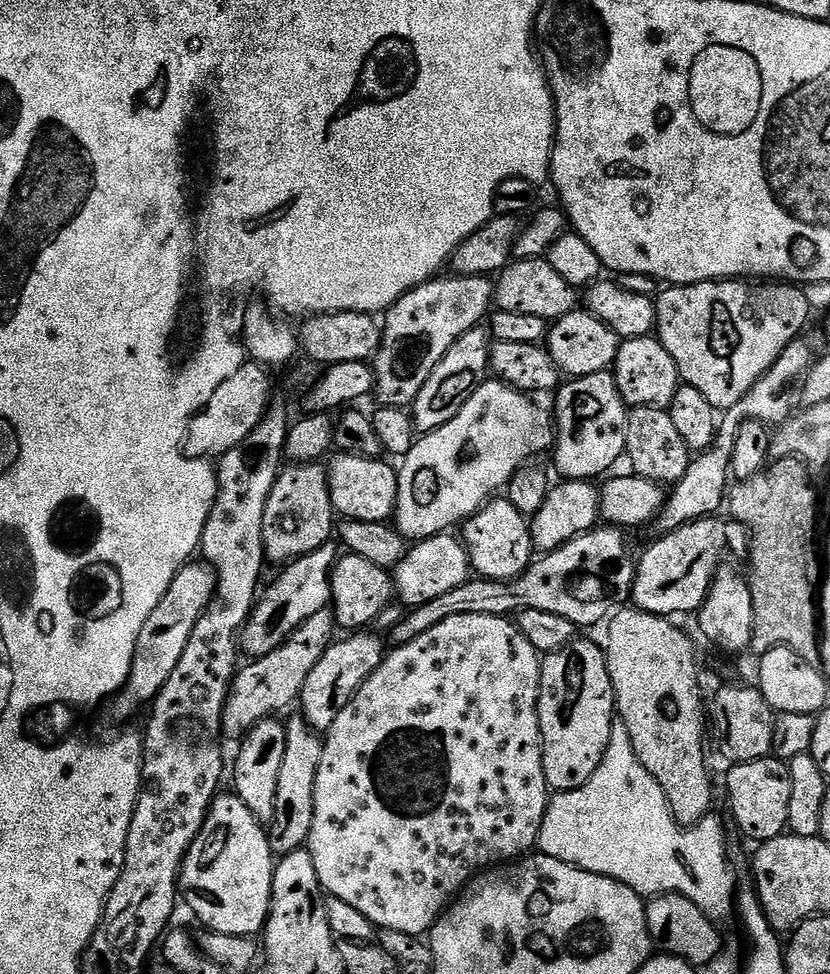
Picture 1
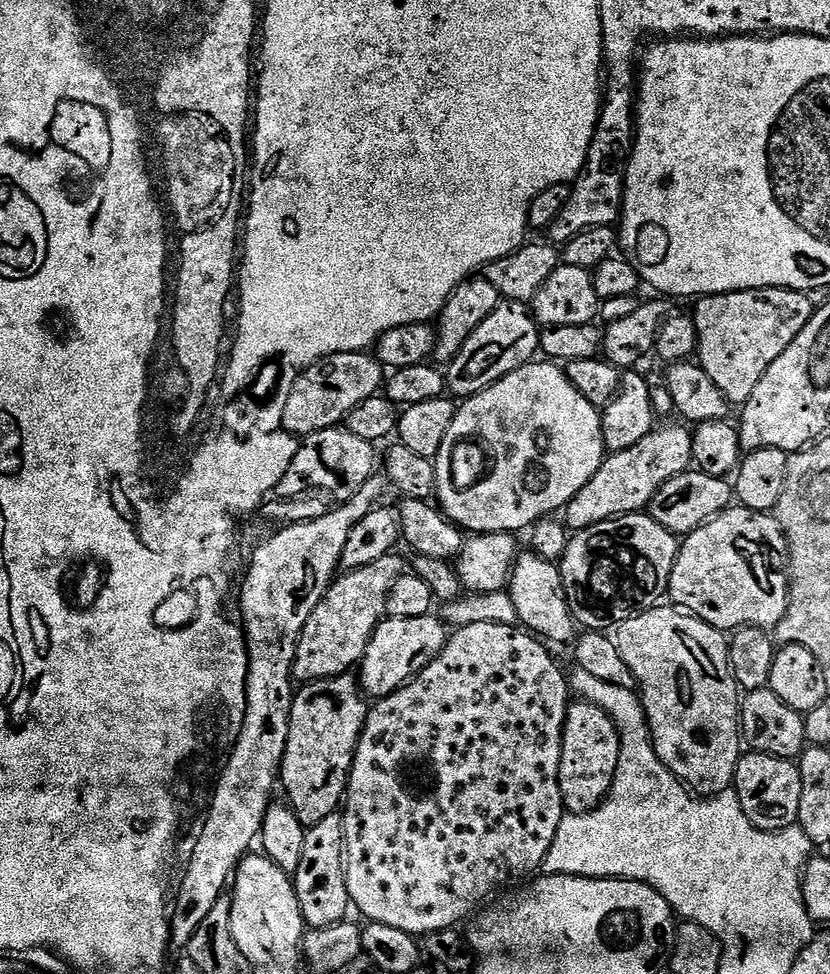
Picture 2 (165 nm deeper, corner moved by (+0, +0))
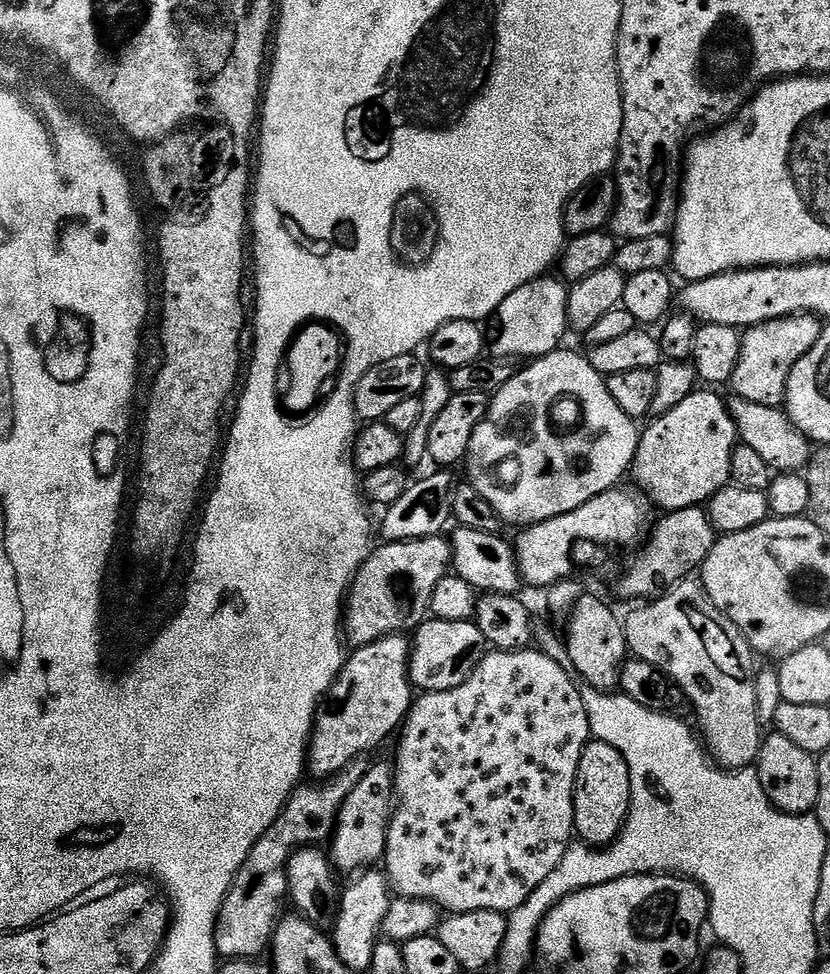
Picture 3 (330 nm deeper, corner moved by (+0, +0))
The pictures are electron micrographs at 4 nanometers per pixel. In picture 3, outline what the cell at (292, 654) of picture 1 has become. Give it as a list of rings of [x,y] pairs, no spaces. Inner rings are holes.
[[[443,535],[431,536],[430,538],[422,538],[421,540],[394,540],[391,542],[381,543],[381,548],[376,549],[368,558],[368,561],[364,565],[355,569],[352,578],[352,587],[350,589],[350,595],[346,600],[346,611],[342,617],[342,628],[346,633],[346,640],[349,645],[359,646],[361,644],[369,644],[375,640],[380,640],[384,636],[394,636],[405,631],[404,627],[408,623],[412,623],[412,626],[419,626],[424,623],[426,617],[429,615],[432,599],[434,598],[434,590],[438,590],[438,584],[442,582],[442,578],[449,575],[452,568],[452,546],[451,543]]]

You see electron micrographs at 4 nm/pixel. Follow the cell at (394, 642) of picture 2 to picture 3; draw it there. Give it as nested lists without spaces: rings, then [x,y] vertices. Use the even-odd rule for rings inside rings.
[[[435,618],[425,619],[415,629],[412,644],[410,675],[412,683],[421,693],[445,692],[462,686],[486,655],[486,641],[482,630],[472,620],[446,622]]]

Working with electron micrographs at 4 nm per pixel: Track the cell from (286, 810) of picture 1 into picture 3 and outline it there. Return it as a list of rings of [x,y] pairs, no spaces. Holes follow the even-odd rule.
[[[397,634],[384,636],[369,644],[361,644],[356,652],[345,661],[344,668],[340,671],[339,687],[344,687],[348,693],[344,701],[337,708],[325,707],[316,717],[316,724],[312,727],[312,739],[308,741],[308,758],[306,768],[313,772],[316,778],[331,778],[352,767],[367,752],[372,752],[388,735],[395,733],[403,725],[412,709],[414,699],[414,685],[410,675],[410,661],[412,658],[412,644],[407,635]]]

